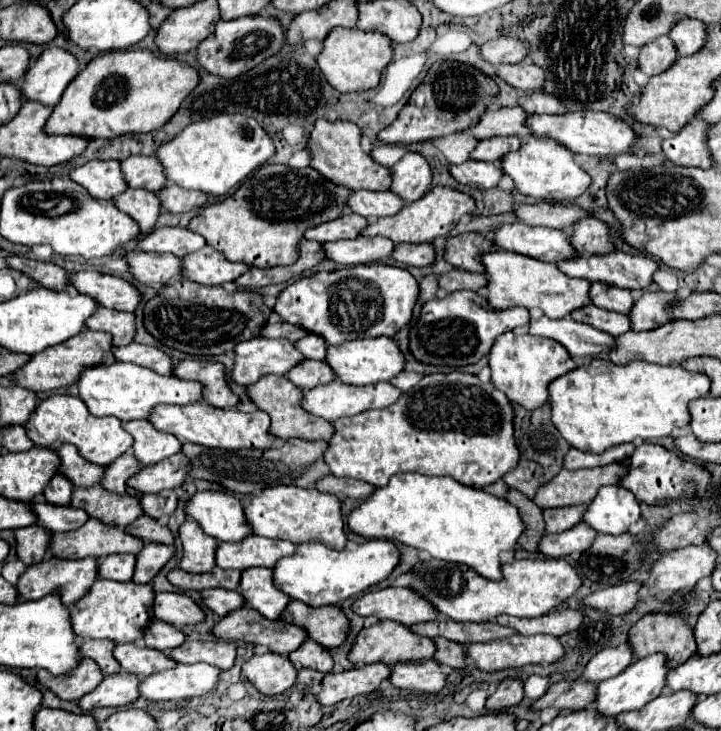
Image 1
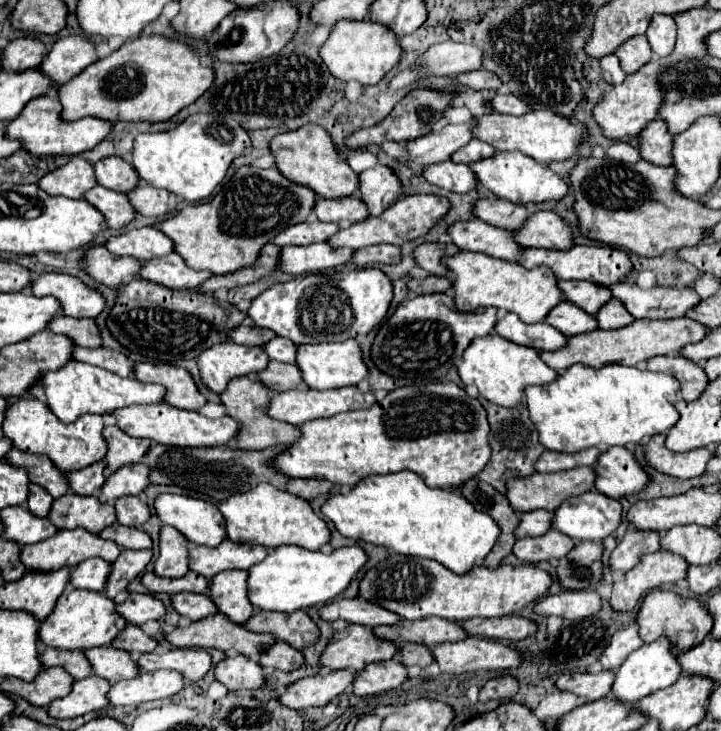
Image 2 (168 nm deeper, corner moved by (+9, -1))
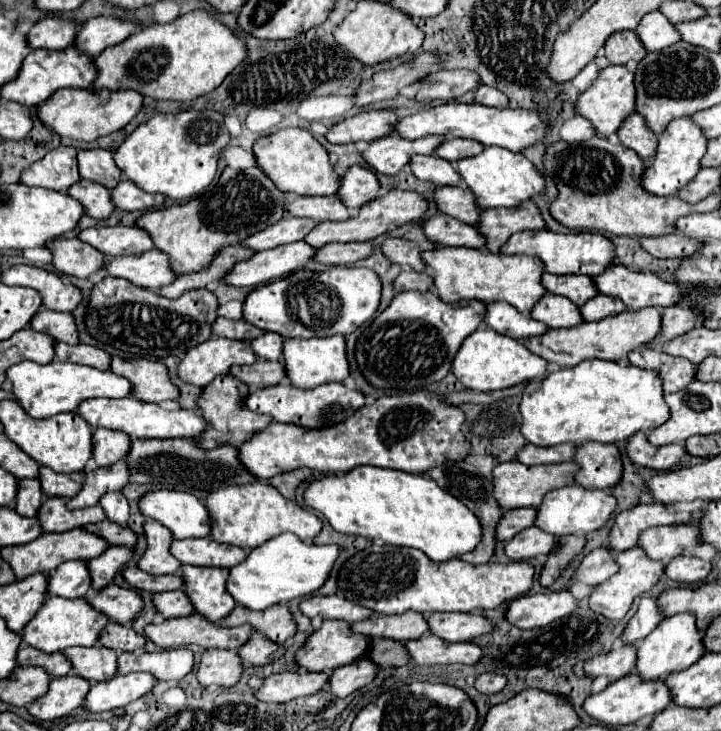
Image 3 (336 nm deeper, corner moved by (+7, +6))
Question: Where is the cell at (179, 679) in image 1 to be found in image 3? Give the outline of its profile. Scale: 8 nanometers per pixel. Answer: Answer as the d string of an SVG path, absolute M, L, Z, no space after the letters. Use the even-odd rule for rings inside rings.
M150 673L118 675L118 677L112 677L110 681L94 683L86 697L86 707L94 713L124 707L130 701L136 701L142 695L150 693L156 683L158 681L154 681Z

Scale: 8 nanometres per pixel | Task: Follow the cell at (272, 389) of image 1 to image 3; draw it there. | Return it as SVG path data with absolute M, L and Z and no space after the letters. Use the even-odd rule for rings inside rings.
M234 375L216 377L210 385L206 385L202 397L198 399L198 407L202 409L202 415L208 421L208 429L202 441L204 449L214 449L218 445L240 447L242 443L246 443L246 439L250 439L254 433L262 431L266 425L272 423L270 417L262 417L260 413L250 413L250 409L242 405L242 401L246 399L246 393L248 393L248 385L238 381L238 377Z

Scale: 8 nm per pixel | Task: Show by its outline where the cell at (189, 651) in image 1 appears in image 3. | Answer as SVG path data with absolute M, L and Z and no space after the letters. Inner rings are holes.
M162 649L156 653L120 653L118 673L146 671L160 681L180 681L194 669L194 653L190 649Z

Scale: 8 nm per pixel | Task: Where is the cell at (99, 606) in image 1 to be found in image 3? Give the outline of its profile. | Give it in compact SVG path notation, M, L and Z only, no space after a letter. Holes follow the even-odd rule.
M48 597L42 605L42 609L36 613L36 617L26 625L22 631L22 639L46 653L64 651L66 647L82 645L92 647L98 643L98 633L106 627L108 617L98 613L86 599L84 601L62 601L62 597Z

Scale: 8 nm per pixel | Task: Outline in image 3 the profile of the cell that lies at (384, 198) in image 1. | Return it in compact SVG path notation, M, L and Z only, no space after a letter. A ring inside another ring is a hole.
M336 195L332 197L296 197L288 201L286 211L296 217L310 217L318 223L322 221L346 221L350 211Z

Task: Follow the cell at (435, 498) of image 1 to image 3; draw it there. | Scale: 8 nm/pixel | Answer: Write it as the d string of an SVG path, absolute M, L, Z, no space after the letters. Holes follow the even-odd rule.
M364 465L354 467L346 475L328 475L312 481L304 499L306 505L320 511L338 533L414 547L424 551L432 561L450 561L482 541L478 517L426 475Z

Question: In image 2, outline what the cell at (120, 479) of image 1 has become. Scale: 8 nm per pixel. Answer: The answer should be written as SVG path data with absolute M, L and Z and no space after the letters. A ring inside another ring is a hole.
M96 462L88 468L82 468L80 472L70 472L66 474L68 486L74 494L78 496L92 496L94 492L98 492L106 480L106 472L104 472L104 462Z

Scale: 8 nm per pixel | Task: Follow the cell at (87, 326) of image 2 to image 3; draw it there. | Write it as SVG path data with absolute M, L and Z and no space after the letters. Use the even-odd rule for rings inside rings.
M38 311L32 321L30 327L42 333L52 335L56 341L64 341L68 345L78 345L78 329L74 323L74 315L72 313L58 313L58 311Z

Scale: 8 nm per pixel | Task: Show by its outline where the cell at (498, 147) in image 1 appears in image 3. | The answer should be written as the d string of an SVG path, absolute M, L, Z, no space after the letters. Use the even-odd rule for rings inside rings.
M454 137L454 139L444 141L444 145L440 145L436 153L438 153L438 157L442 157L442 159L446 159L446 161L456 163L456 161L460 161L460 159L464 159L464 157L474 157L474 155L482 153L482 149L484 149L484 145L478 143L478 141Z

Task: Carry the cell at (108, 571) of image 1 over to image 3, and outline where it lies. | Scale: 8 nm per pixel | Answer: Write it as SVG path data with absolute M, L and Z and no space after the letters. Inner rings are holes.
M66 561L54 573L50 573L48 593L60 597L84 597L90 589L90 571L86 569L86 561Z

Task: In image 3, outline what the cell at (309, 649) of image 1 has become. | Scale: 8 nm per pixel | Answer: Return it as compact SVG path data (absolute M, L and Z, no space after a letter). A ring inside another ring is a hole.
M252 633L248 643L240 647L240 657L246 665L268 665L276 659L280 659L286 653L284 645L278 645L270 641L268 637L262 637L262 633Z

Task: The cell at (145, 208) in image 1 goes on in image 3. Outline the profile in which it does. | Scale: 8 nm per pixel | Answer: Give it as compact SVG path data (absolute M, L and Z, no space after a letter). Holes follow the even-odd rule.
M78 181L76 185L70 187L68 195L78 199L84 205L86 215L94 219L108 219L114 211L114 203L110 197L110 189L94 183L94 181Z

